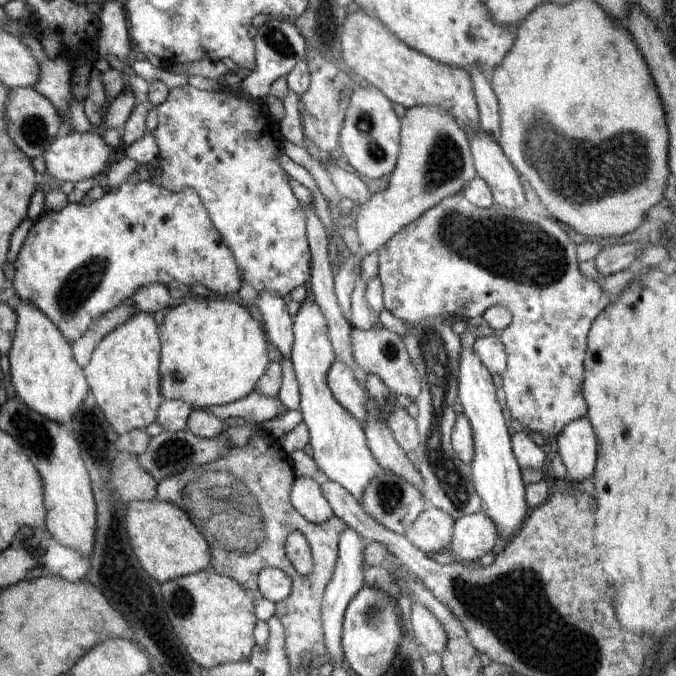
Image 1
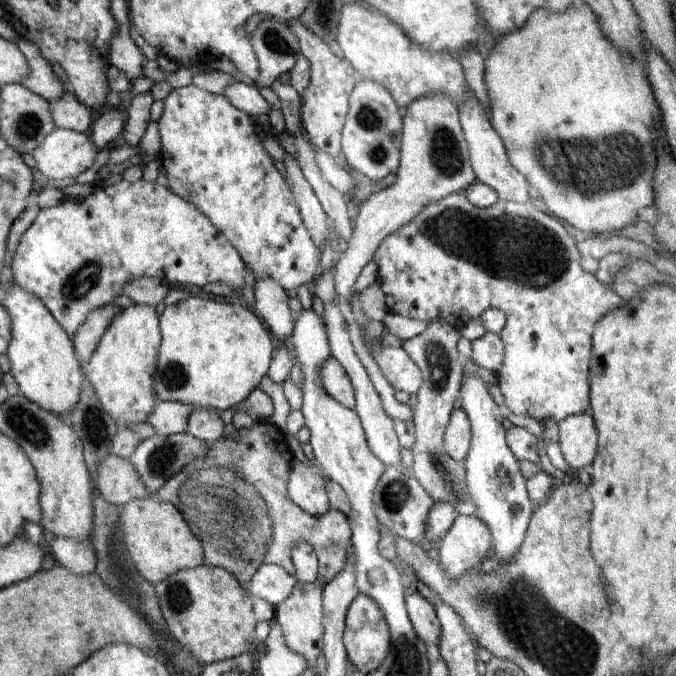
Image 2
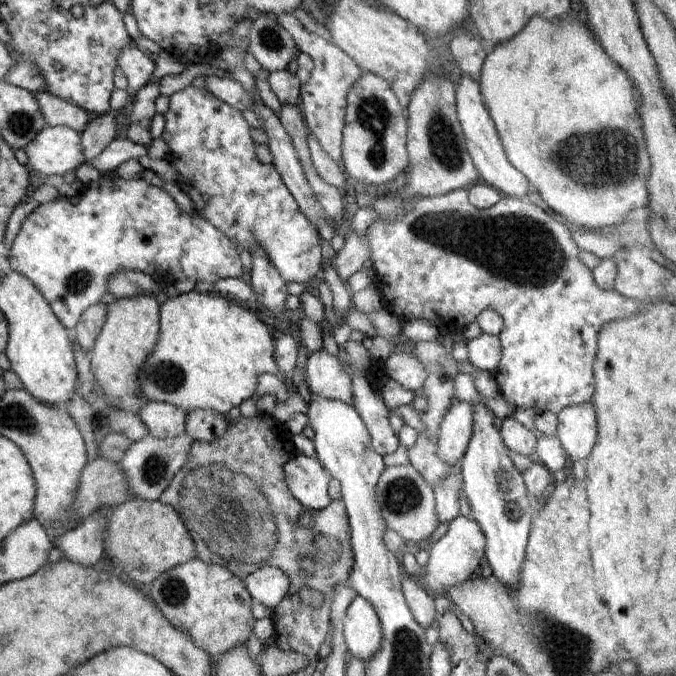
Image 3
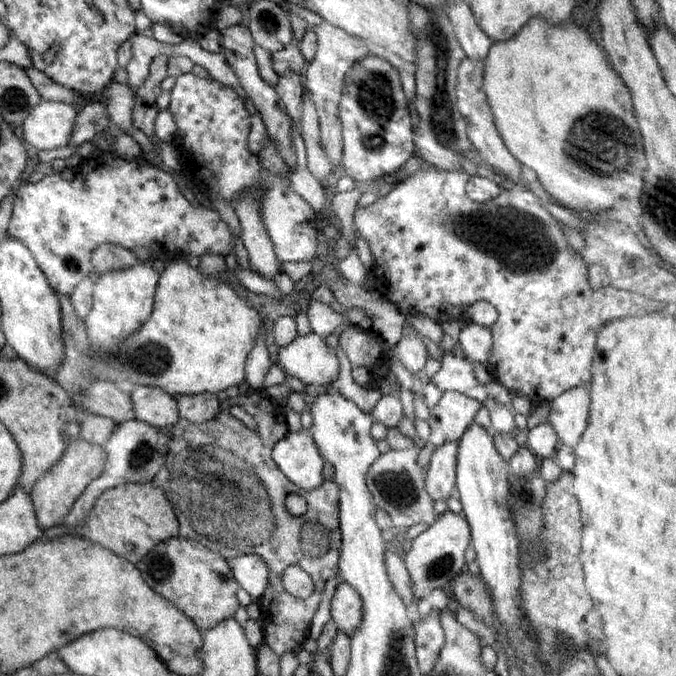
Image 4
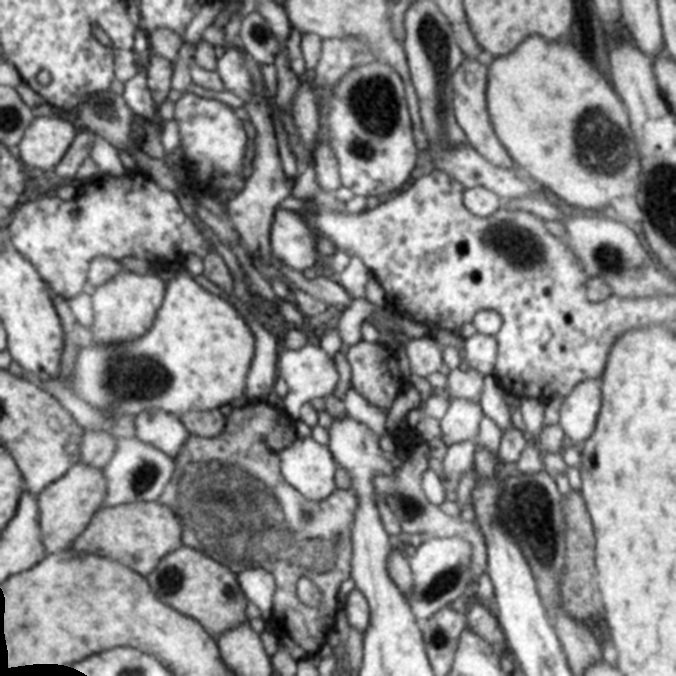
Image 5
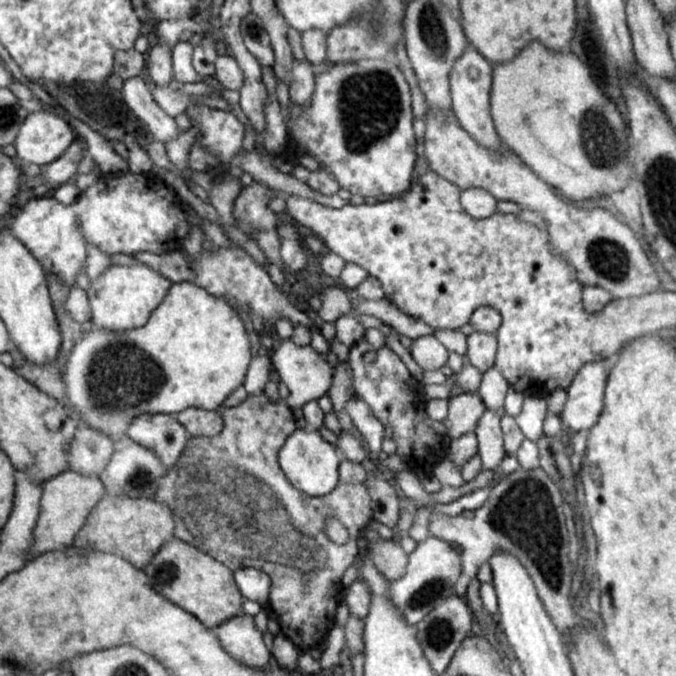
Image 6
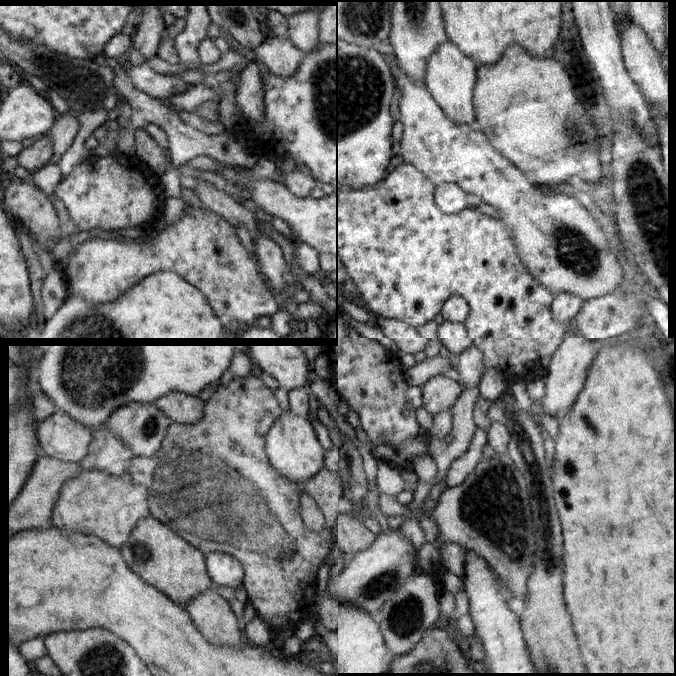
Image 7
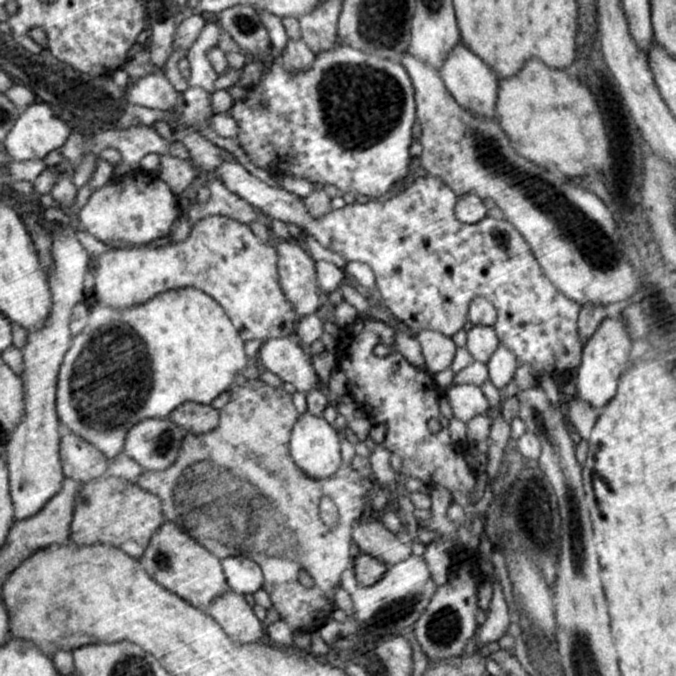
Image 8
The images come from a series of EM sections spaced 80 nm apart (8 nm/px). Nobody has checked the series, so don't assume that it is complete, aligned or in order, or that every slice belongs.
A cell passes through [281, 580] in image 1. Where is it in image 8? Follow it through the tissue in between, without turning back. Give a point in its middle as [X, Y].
[245, 577]

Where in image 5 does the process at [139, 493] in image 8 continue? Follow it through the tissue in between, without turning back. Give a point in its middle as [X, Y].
[139, 535]

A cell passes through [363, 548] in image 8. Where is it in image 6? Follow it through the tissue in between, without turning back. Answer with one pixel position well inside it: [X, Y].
[389, 558]

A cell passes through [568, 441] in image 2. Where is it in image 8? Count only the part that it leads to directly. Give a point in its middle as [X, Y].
[604, 358]

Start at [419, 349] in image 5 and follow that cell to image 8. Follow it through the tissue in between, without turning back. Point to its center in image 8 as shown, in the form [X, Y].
[438, 350]

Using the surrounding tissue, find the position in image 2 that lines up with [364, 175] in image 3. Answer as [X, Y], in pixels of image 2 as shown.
[364, 175]

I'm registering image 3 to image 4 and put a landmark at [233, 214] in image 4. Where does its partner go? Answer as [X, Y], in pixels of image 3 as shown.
[235, 230]

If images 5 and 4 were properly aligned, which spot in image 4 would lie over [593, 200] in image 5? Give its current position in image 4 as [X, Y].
[592, 194]

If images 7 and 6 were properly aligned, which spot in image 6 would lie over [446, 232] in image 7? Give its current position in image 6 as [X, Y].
[472, 240]

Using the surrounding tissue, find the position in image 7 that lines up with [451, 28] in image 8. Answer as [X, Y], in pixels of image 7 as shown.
[433, 19]

